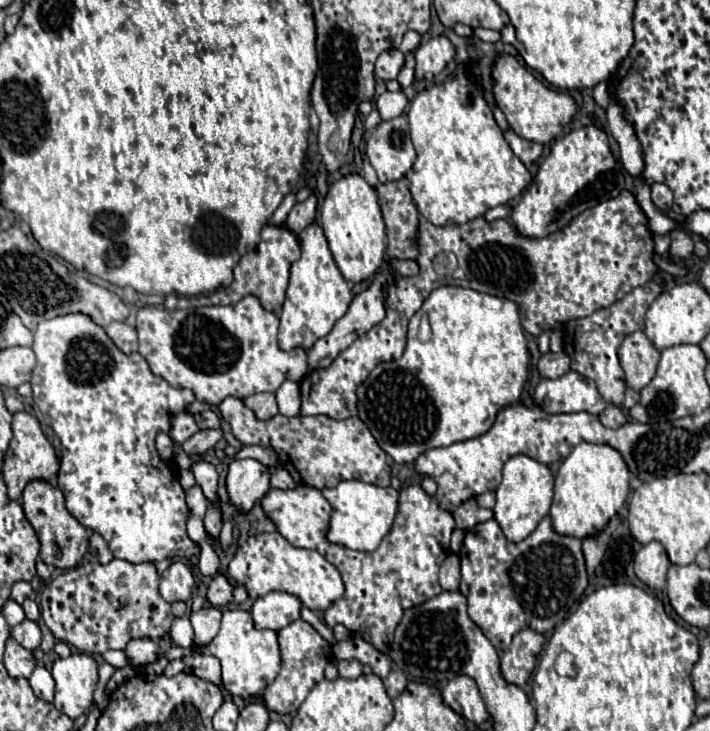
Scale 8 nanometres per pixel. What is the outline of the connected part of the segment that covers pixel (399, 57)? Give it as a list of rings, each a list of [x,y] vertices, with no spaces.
[[[390,48],[390,50],[386,50],[378,56],[376,76],[382,78],[384,82],[386,80],[396,80],[402,66],[404,66],[404,54],[398,48]]]

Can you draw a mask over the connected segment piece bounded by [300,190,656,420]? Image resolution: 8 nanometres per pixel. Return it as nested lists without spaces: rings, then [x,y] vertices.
[[[624,190],[618,198],[606,200],[582,212],[582,216],[576,216],[570,222],[570,226],[566,226],[562,232],[554,232],[554,236],[542,240],[526,240],[524,236],[518,236],[508,220],[486,222],[484,218],[476,218],[470,224],[442,228],[430,224],[428,220],[422,220],[416,234],[416,248],[416,262],[420,266],[420,272],[410,278],[398,278],[386,288],[386,318],[372,330],[368,330],[364,336],[360,336],[350,348],[340,352],[338,358],[326,370],[314,370],[312,374],[304,376],[304,380],[300,382],[304,416],[324,414],[334,420],[346,420],[350,416],[356,416],[356,386],[362,380],[366,380],[366,376],[372,372],[376,364],[398,360],[398,356],[402,356],[410,316],[414,316],[414,312],[422,306],[422,300],[426,300],[426,296],[438,286],[474,288],[476,292],[486,292],[514,300],[520,306],[524,330],[528,330],[532,336],[538,336],[554,328],[554,324],[584,318],[600,308],[612,306],[634,288],[648,284],[656,272],[656,264],[652,262],[652,232],[646,224],[642,208],[636,204],[636,198],[628,190]]]

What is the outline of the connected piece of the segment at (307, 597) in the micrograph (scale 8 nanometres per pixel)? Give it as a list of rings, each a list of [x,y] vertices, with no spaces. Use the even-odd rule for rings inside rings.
[[[262,532],[250,536],[240,550],[228,564],[228,576],[236,584],[246,586],[250,598],[282,590],[298,596],[300,602],[310,610],[326,610],[344,592],[340,572],[324,556],[314,550],[292,546],[280,532]]]

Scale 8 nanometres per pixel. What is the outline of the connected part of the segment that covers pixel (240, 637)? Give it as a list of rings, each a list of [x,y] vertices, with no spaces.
[[[226,610],[222,616],[222,628],[218,636],[208,644],[206,650],[186,650],[186,654],[214,654],[222,664],[224,688],[242,698],[250,698],[262,692],[280,672],[280,652],[274,630],[258,630],[250,612]]]

